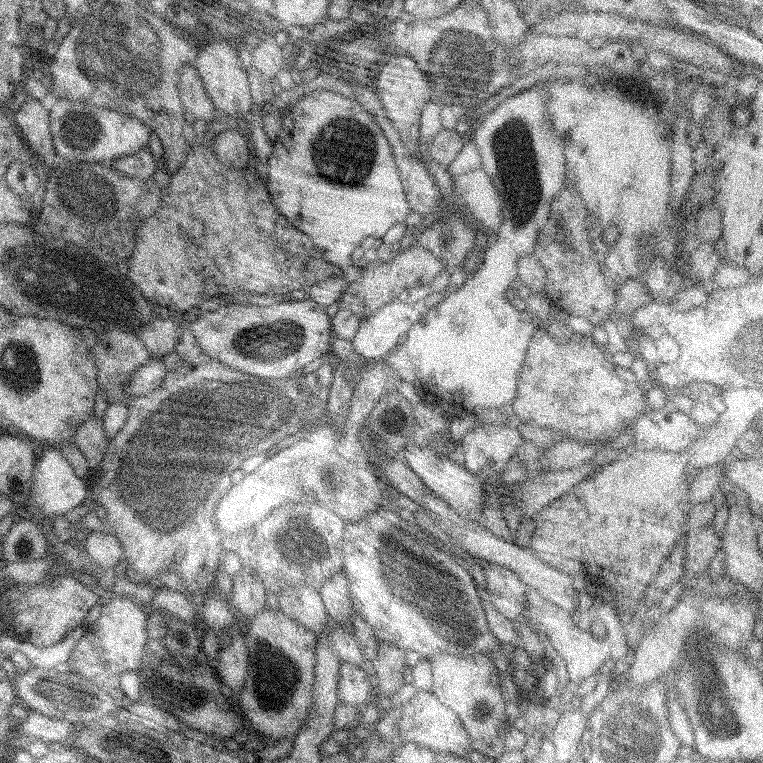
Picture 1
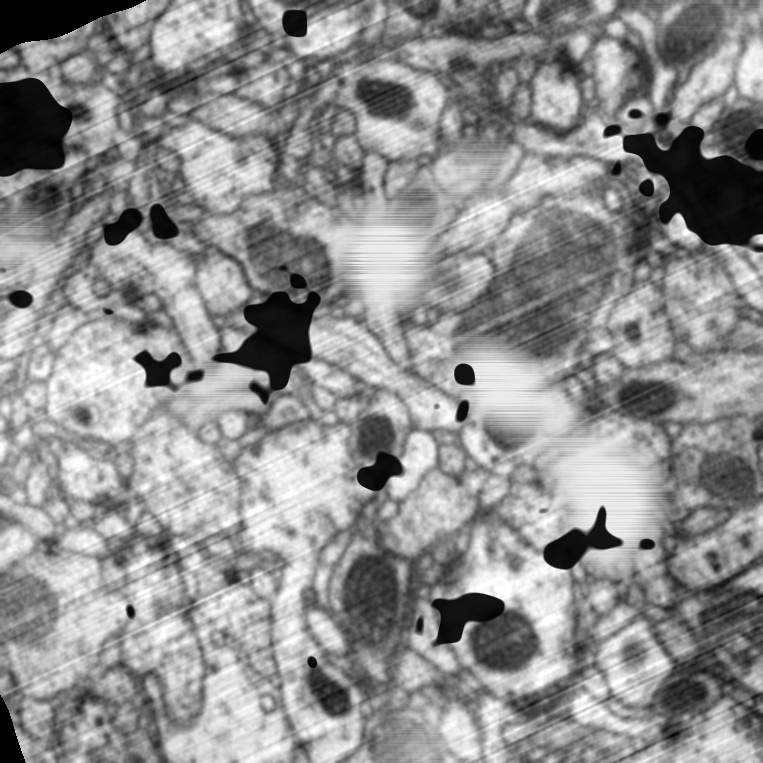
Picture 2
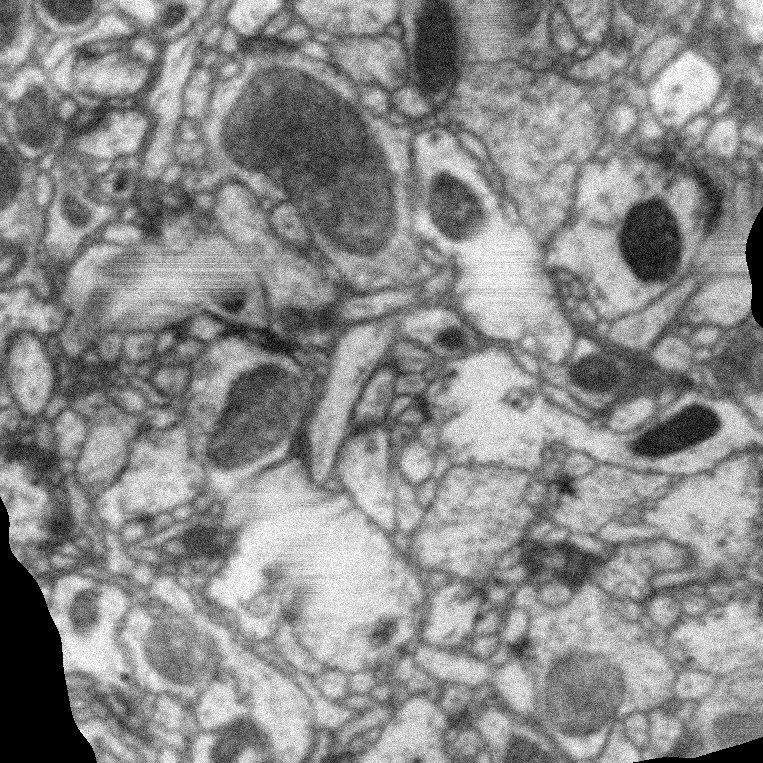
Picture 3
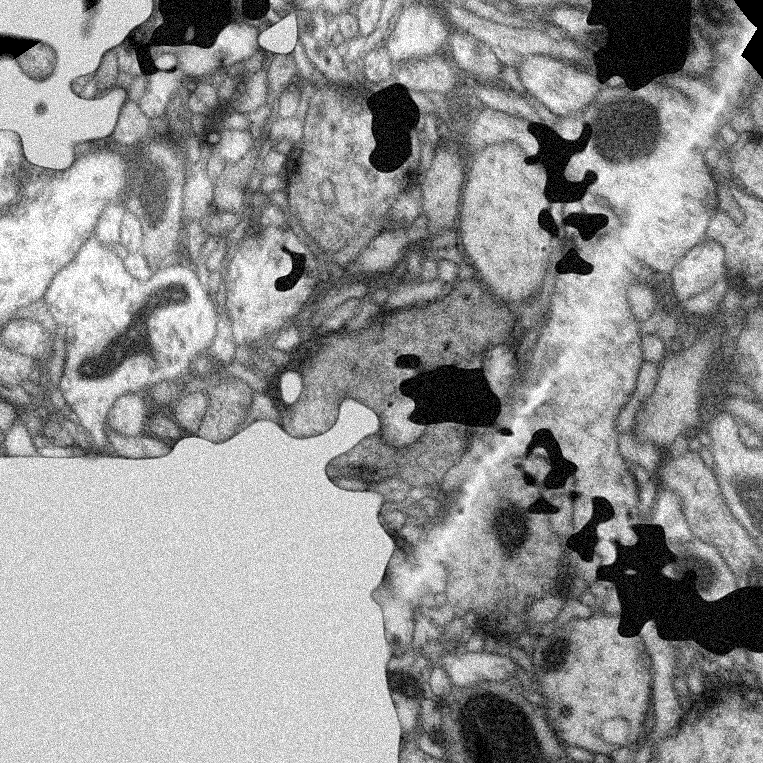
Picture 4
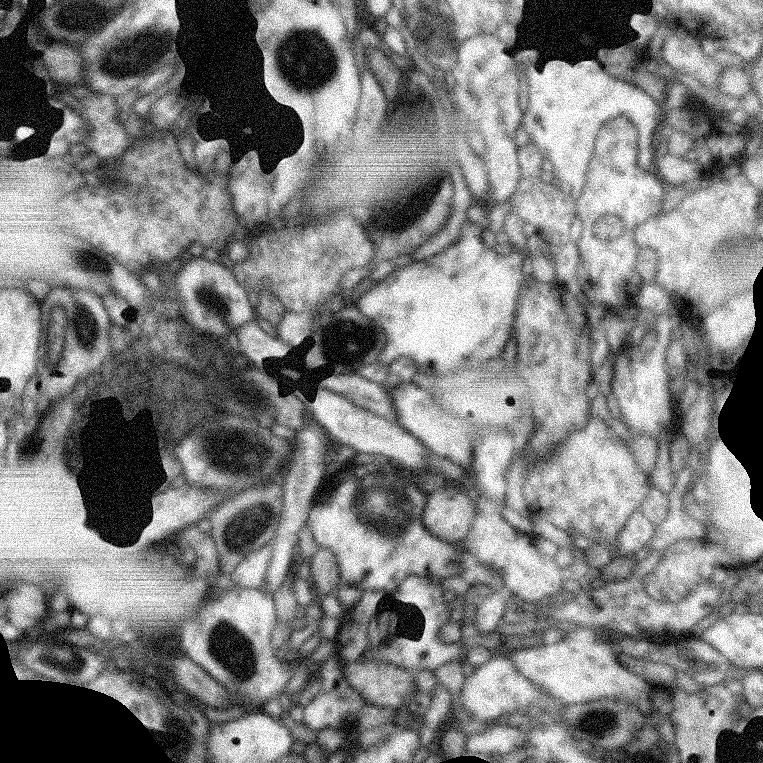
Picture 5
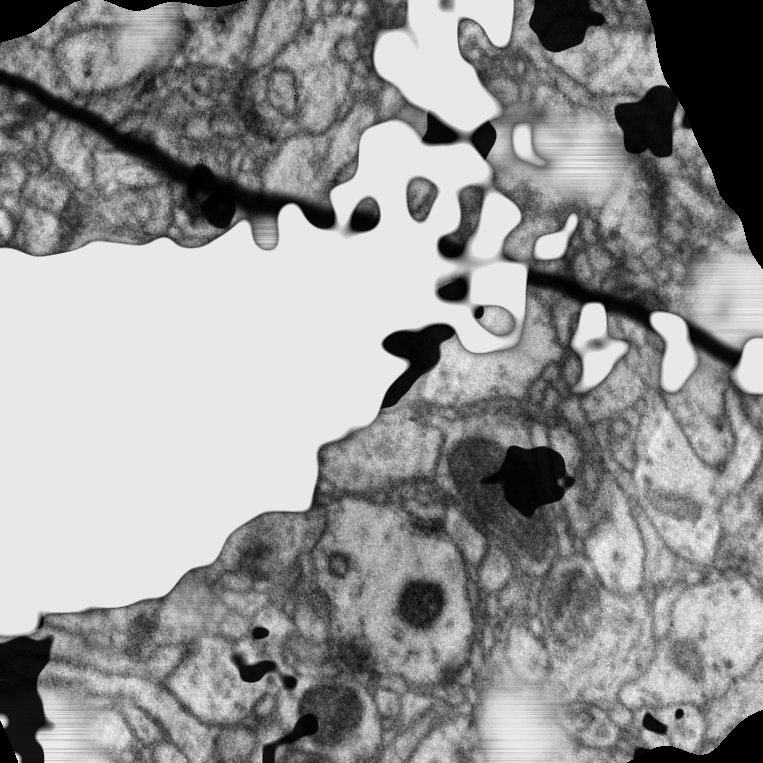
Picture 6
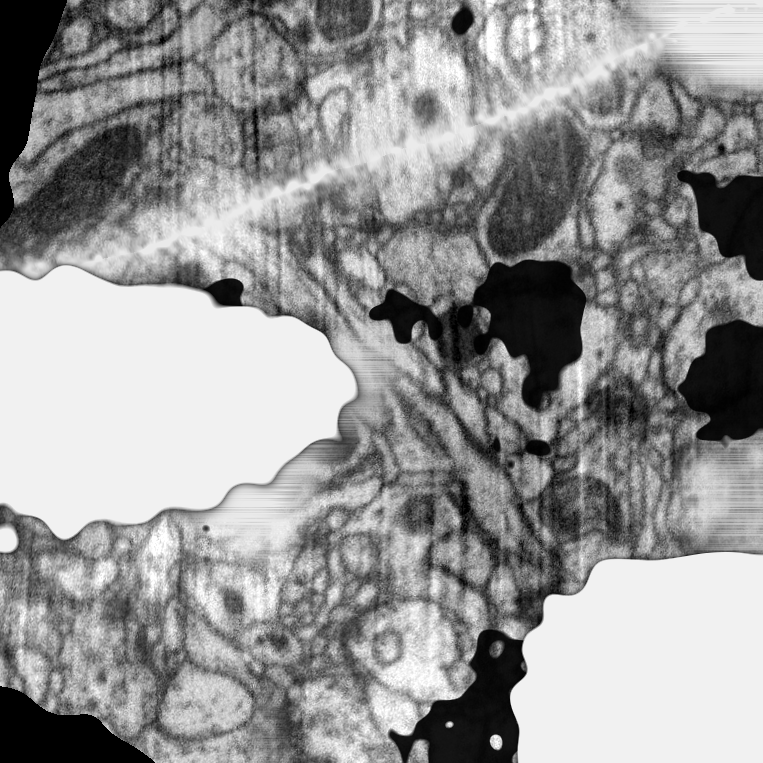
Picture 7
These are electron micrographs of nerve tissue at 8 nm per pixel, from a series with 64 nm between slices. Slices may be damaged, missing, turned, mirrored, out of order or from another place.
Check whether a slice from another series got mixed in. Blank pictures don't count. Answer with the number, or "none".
4

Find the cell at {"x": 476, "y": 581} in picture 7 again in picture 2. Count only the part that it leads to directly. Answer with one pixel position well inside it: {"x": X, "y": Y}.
{"x": 222, "y": 281}

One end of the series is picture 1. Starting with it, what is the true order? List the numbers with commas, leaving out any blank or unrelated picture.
1, 3, 2, 5, 6, 7

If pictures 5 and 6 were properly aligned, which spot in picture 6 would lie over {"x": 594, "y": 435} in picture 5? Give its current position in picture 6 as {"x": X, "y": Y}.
{"x": 556, "y": 213}

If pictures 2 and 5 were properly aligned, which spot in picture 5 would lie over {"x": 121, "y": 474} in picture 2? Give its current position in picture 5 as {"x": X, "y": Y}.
{"x": 601, "y": 377}

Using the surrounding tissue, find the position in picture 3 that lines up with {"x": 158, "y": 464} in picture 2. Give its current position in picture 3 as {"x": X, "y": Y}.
{"x": 448, "y": 548}

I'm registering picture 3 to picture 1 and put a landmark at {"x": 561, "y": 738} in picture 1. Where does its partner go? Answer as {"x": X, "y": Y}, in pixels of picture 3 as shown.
{"x": 152, "y": 577}

